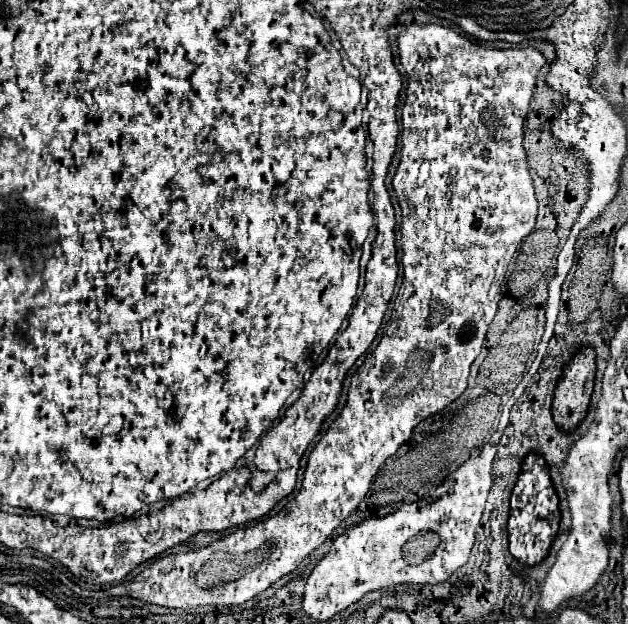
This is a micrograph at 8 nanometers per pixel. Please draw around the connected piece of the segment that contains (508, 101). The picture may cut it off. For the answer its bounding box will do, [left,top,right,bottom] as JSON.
[126,24,546,608]

